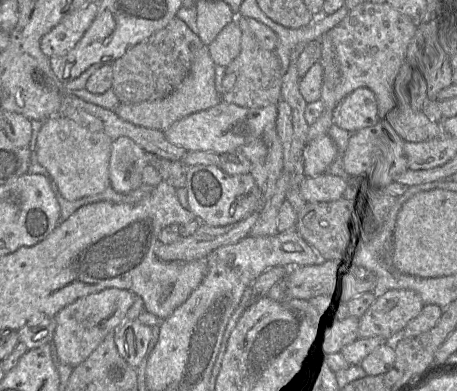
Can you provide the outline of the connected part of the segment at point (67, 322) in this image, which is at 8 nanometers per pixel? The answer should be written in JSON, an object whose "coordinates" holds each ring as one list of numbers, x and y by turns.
{"coordinates":[[107,288,76,299,62,308,56,315,56,328,52,346,56,358,71,367,82,363,125,319,136,294,123,289]]}

